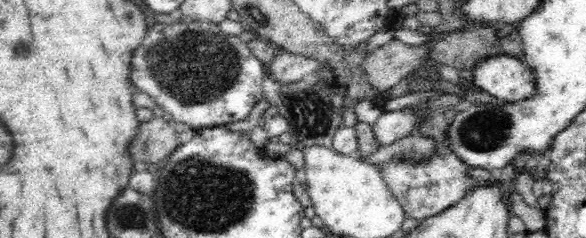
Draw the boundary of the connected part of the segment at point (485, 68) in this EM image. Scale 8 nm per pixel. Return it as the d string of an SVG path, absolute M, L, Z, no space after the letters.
M498 53L479 60L469 81L474 88L489 93L496 100L525 100L534 92L533 69L520 57Z

